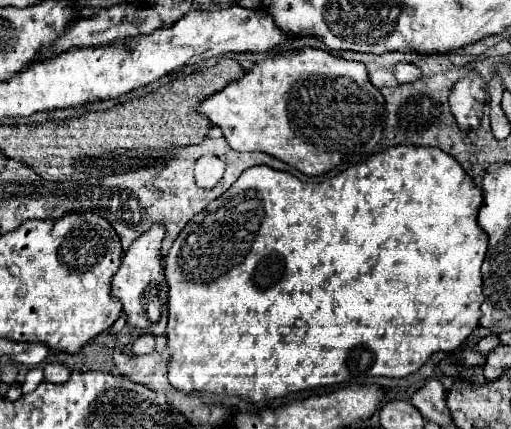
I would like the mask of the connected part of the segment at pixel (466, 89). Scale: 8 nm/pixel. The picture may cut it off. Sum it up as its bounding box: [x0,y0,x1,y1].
[449,69,487,131]

